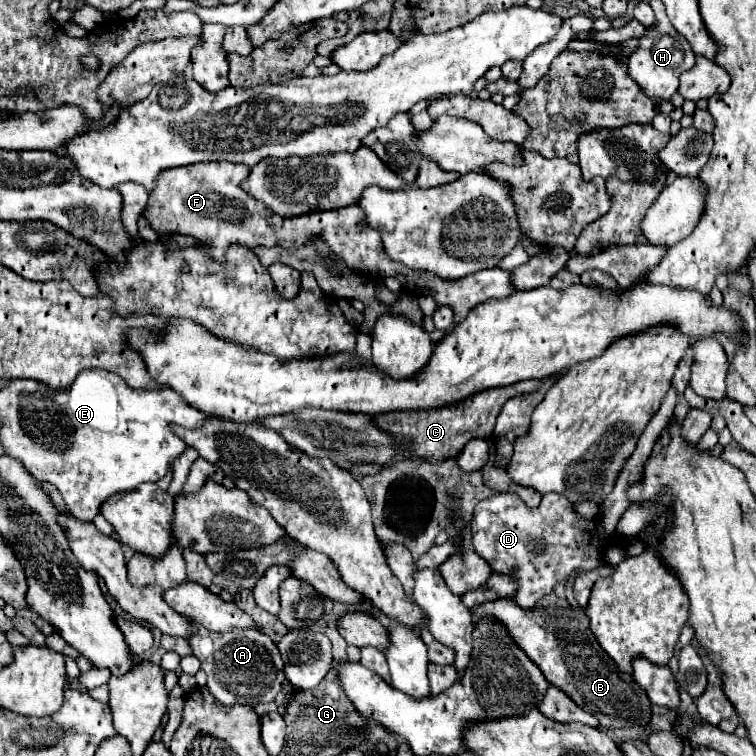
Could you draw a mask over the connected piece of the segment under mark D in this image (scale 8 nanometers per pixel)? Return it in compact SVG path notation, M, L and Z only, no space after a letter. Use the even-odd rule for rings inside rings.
M494 494L476 504L472 518L472 544L494 572L512 572L520 580L514 600L532 608L536 600L550 594L556 582L564 582L572 570L592 570L604 564L604 536L600 522L580 518L564 494L544 494L536 510L528 510L516 494Z

